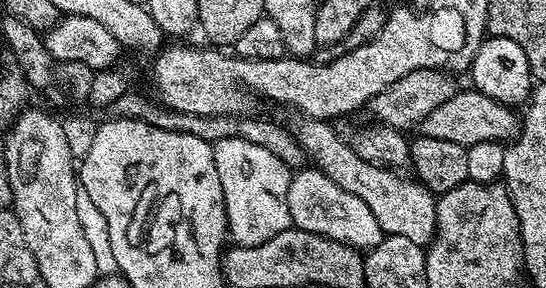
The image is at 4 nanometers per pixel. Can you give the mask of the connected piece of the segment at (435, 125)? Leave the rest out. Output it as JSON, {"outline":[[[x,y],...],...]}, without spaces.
{"outline":[[[475,89],[457,90],[454,97],[450,97],[444,104],[438,105],[438,109],[434,109],[434,113],[426,113],[426,117],[418,124],[419,134],[426,137],[438,137],[441,141],[454,141],[454,145],[462,145],[469,148],[478,145],[482,141],[490,141],[491,143],[504,143],[516,138],[521,120],[515,115],[513,108],[507,103],[499,103],[494,101],[494,97],[486,97],[486,93]]]}

